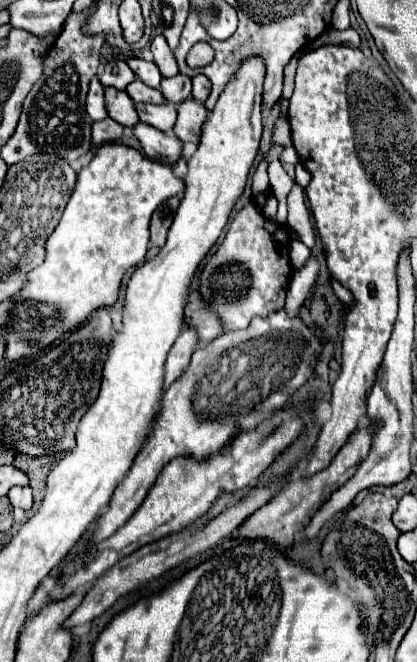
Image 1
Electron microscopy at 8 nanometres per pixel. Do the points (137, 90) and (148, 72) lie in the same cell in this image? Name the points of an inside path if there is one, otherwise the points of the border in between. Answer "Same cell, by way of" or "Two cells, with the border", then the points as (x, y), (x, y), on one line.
Two cells, with the border (136, 79), (142, 80), (147, 86), (150, 86), (151, 88), (160, 89)

